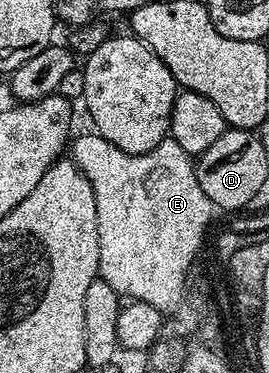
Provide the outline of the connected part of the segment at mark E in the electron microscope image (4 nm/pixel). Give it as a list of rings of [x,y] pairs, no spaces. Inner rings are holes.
[[[96,132],[72,139],[71,158],[87,176],[95,192],[95,212],[99,220],[99,276],[115,292],[135,302],[146,302],[162,312],[177,309],[187,293],[187,279],[194,269],[205,229],[215,215],[215,207],[207,200],[207,192],[199,188],[194,159],[175,140],[166,136],[151,152],[128,154],[115,144],[103,140]]]

